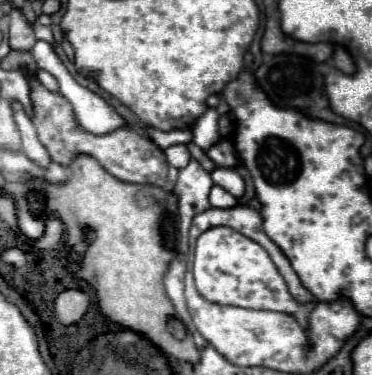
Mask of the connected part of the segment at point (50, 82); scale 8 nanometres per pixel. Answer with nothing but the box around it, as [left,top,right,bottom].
[36,70,58,92]

